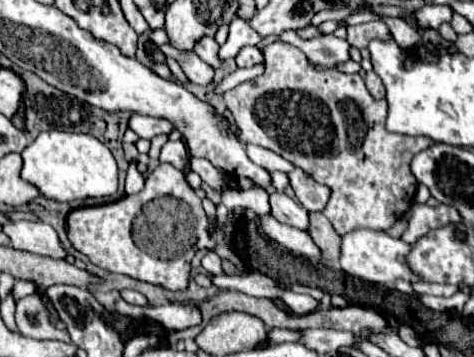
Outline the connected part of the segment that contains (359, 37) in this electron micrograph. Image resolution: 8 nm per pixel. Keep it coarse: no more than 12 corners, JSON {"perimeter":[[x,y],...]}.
{"perimeter":[[382,21],[348,27],[346,41],[352,47],[366,47],[370,39],[390,37]]}

